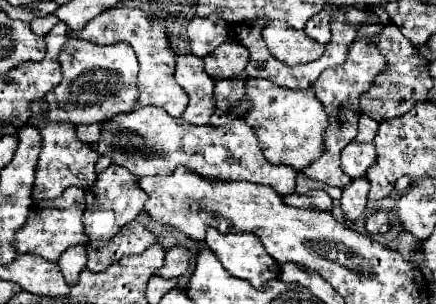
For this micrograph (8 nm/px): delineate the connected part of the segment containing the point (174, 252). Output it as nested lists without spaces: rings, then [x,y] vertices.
[[[174,245],[164,259],[164,265],[160,267],[160,271],[156,271],[156,275],[164,277],[164,279],[172,279],[172,277],[182,277],[188,271],[188,263],[190,263],[190,251],[182,245]]]

